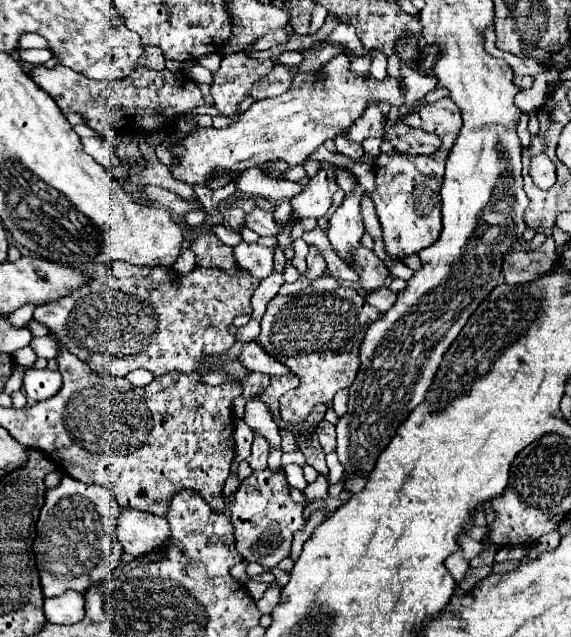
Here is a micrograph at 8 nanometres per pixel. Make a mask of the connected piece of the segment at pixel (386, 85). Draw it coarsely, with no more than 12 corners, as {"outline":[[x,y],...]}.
{"outline":[[441,49],[401,79],[335,55],[313,83],[255,101],[231,125],[193,127],[169,151],[189,185],[303,163],[369,103],[437,89]]}

